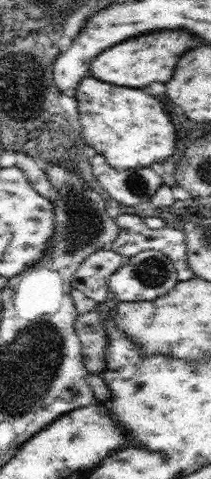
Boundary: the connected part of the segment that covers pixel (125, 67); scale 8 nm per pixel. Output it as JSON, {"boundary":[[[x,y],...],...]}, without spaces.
{"boundary":[[[168,30],[126,40],[118,46],[112,46],[104,54],[99,54],[91,62],[91,76],[116,86],[130,86],[130,88],[144,88],[152,82],[168,82],[170,72],[174,72],[176,62],[186,52],[190,40],[194,40],[194,36],[186,30]]]}

